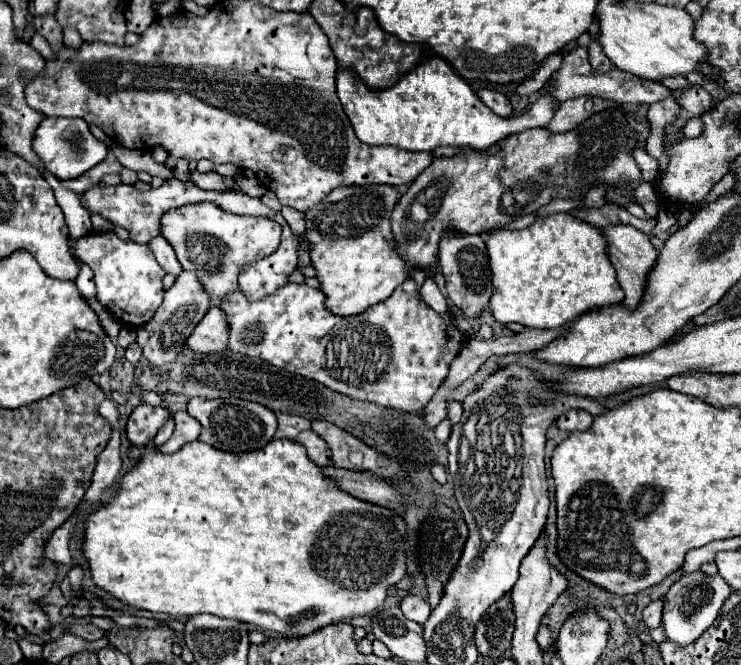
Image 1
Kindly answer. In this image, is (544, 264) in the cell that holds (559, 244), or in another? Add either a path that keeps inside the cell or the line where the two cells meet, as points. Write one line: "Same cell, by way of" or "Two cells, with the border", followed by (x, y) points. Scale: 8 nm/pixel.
Same cell, by way of (553, 248)

